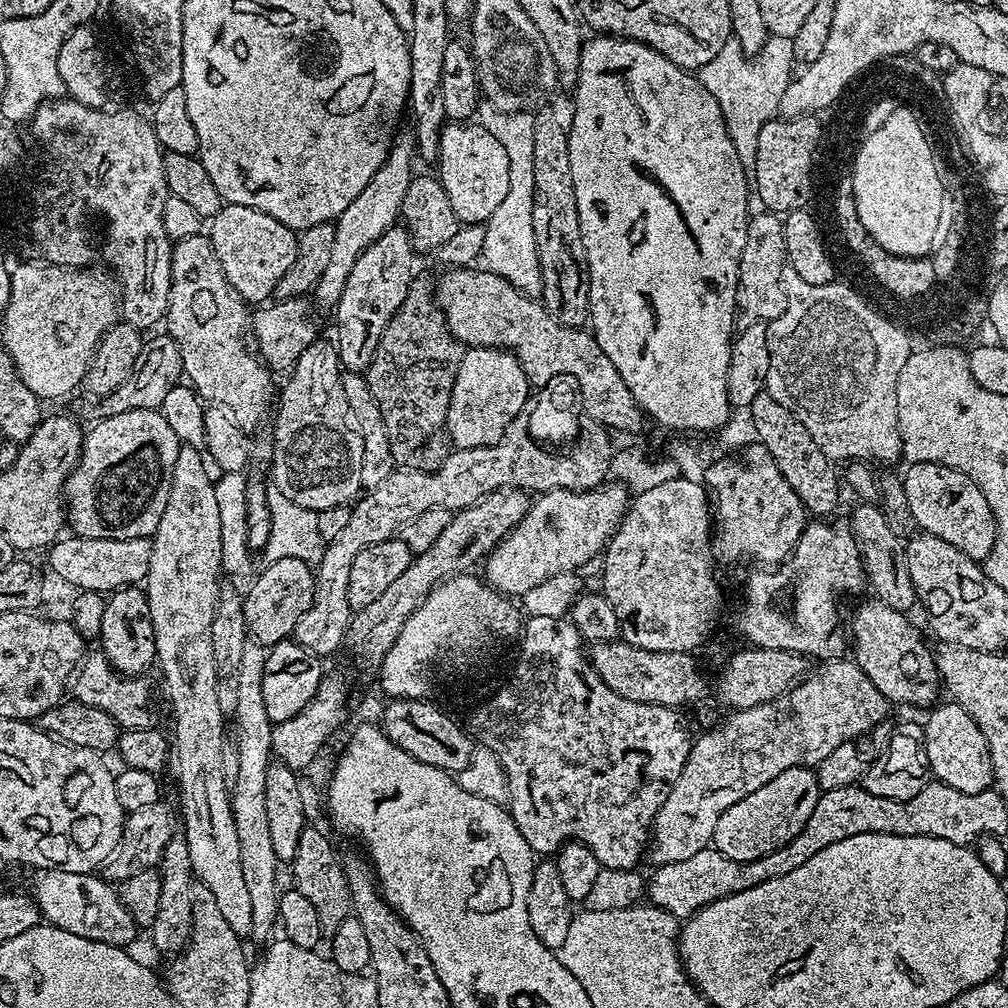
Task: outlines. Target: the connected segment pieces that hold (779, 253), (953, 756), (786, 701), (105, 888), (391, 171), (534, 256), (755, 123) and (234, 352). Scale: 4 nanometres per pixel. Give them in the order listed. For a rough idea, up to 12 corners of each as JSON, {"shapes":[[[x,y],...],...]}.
{"shapes":[[[784,221],[748,222],[736,306],[748,322],[786,310]],[[955,702],[923,721],[937,781],[962,794],[993,787],[982,730]],[[848,658],[728,714],[650,829],[653,865],[709,847],[718,818],[885,723]],[[46,868],[30,895],[78,938],[124,948],[138,935],[103,875]],[[413,137],[393,139],[362,194],[334,221],[314,289],[335,309],[362,250],[400,220],[414,178]],[[532,120],[482,123],[510,158],[510,190],[484,224],[480,260],[524,295],[542,290],[534,246]],[[787,36],[729,39],[698,69],[740,163],[794,79]],[[207,235],[171,245],[166,332],[201,400],[251,429],[273,377]]]}

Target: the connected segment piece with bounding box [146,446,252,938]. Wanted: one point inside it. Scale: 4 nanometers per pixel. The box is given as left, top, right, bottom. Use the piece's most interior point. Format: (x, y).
(184, 574)

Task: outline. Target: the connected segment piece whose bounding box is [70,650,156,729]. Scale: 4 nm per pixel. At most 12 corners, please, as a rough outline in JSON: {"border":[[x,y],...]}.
{"border":[[89,651],[70,684],[121,729],[151,728],[152,688]]}

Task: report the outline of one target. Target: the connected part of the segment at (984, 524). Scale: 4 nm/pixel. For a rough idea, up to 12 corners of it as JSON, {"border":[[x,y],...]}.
{"border":[[913,464],[904,493],[917,525],[983,562],[996,519],[978,486]]}

